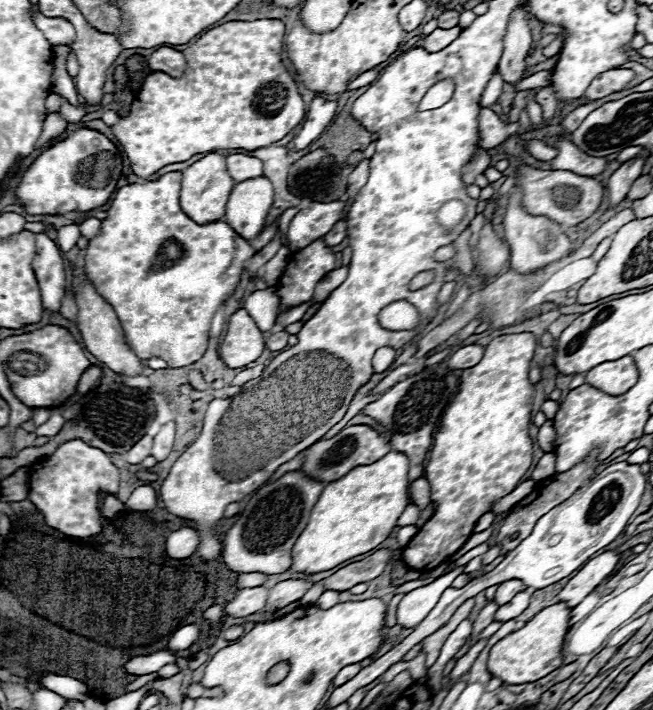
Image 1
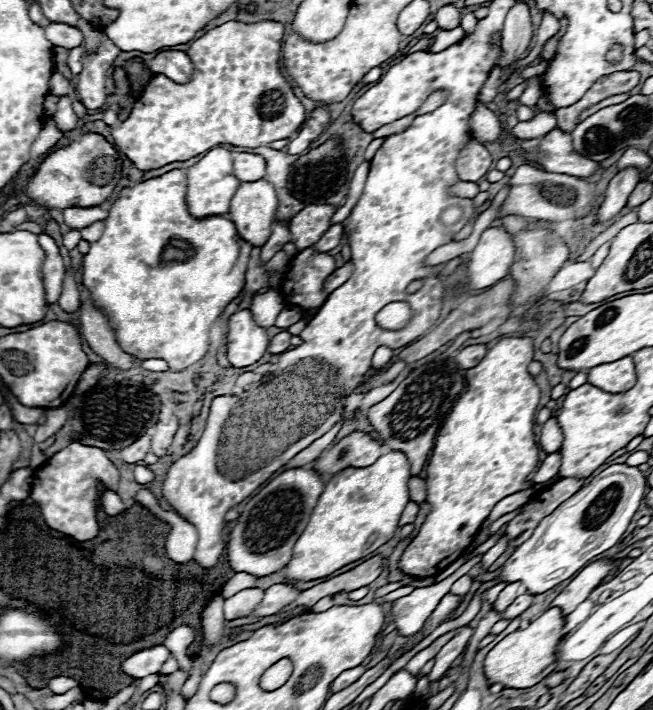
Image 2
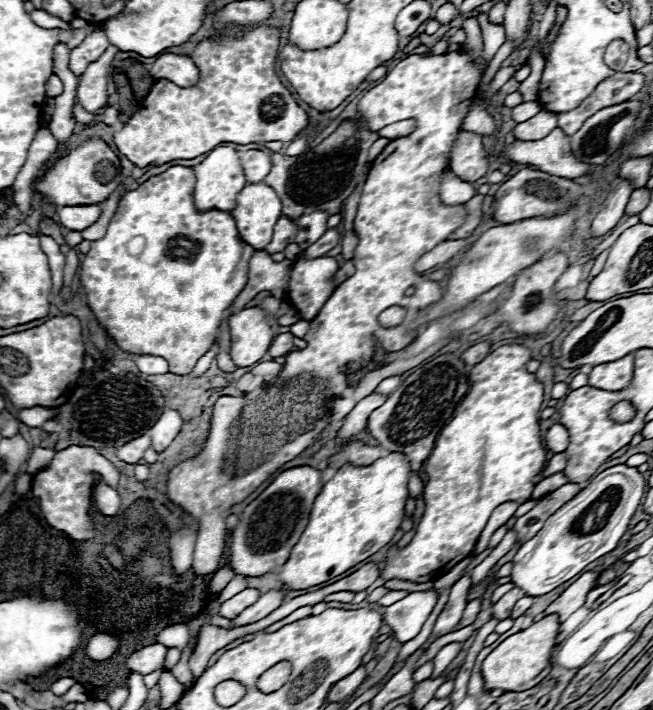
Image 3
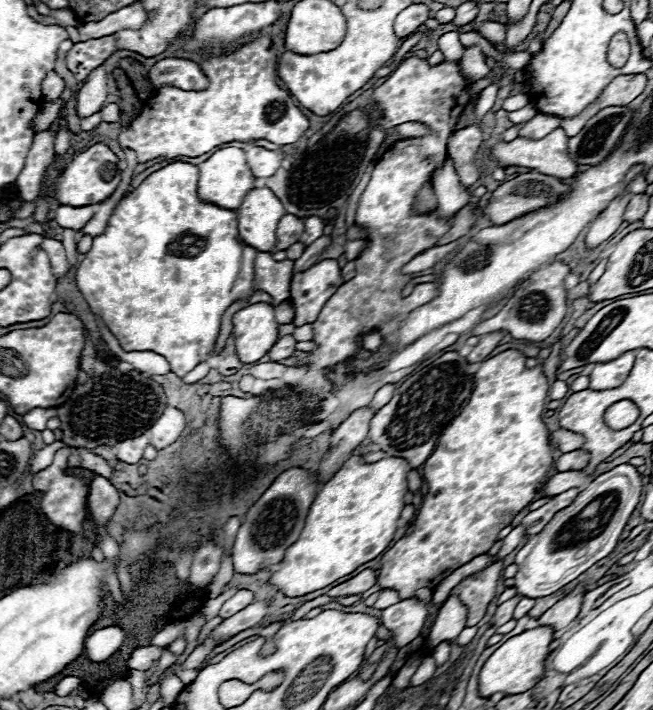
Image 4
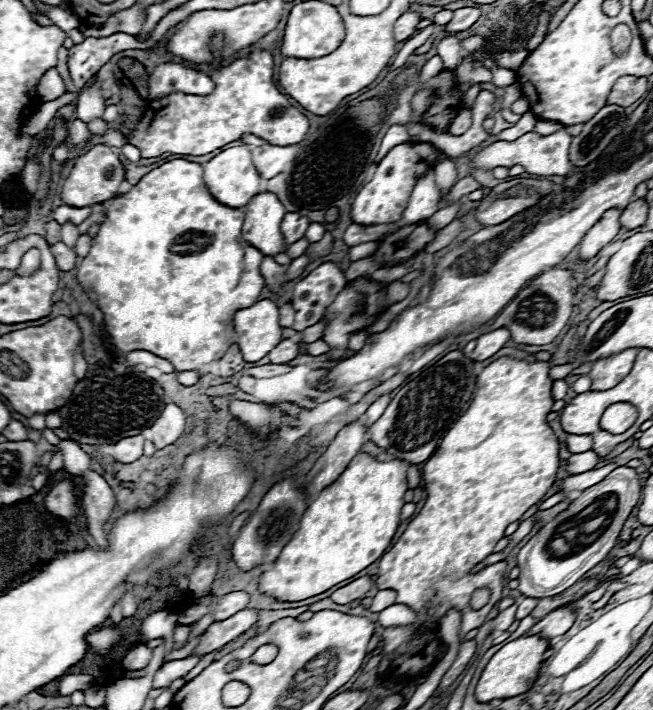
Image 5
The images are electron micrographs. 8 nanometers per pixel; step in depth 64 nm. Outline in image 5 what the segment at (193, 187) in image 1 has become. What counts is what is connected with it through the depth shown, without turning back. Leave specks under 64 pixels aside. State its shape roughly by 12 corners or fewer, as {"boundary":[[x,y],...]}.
{"boundary":[[246,144],[204,164],[204,182],[220,204],[246,206],[260,174]]}

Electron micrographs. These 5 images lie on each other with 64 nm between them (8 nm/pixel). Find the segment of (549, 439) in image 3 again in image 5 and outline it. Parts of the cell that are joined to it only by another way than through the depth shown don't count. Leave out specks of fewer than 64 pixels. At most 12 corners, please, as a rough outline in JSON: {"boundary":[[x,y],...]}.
{"boundary":[[590,434],[568,436],[568,450],[574,454],[592,450]]}

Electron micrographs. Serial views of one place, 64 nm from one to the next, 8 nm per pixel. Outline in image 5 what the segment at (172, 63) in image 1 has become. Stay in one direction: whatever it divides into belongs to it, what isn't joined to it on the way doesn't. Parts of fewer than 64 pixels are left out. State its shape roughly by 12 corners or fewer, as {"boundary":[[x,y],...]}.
{"boundary":[[160,64],[148,78],[148,102],[182,92],[208,96],[214,82],[180,64]]}

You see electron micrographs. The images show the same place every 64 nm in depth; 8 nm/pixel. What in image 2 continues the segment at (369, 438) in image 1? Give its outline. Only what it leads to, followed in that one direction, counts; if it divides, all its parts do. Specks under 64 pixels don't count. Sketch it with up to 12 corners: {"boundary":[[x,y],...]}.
{"boundary":[[356,430],[314,460],[314,470],[334,476],[366,468],[386,450]]}

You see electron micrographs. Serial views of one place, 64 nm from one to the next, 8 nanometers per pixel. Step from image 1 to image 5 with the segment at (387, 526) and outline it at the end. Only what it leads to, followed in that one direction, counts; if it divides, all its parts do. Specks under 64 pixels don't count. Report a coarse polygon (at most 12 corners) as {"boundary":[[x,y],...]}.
{"boundary":[[360,452],[262,572],[278,602],[374,564],[398,530],[404,460]]}

